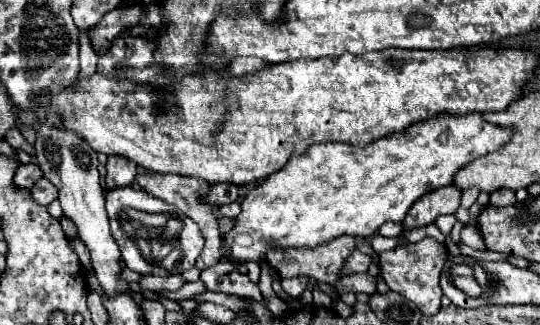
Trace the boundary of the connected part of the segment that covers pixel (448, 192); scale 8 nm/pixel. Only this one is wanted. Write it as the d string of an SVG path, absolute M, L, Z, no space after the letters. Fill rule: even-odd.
M455 185L439 187L431 193L427 193L427 197L423 197L421 201L417 201L411 207L403 225L405 225L405 229L413 229L413 227L423 227L423 225L435 223L435 219L439 215L455 213L459 205L461 205L461 189L459 187L455 187Z

